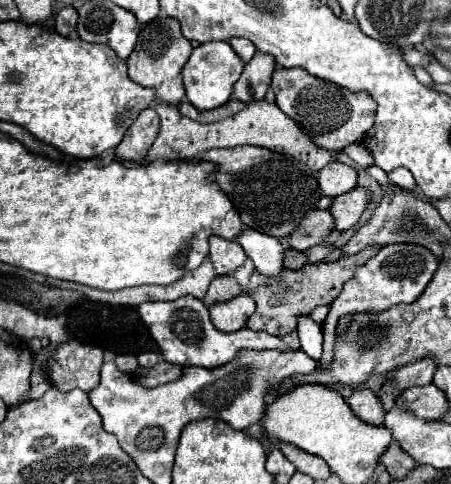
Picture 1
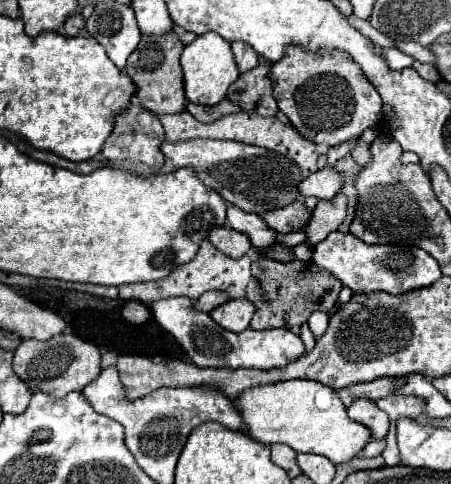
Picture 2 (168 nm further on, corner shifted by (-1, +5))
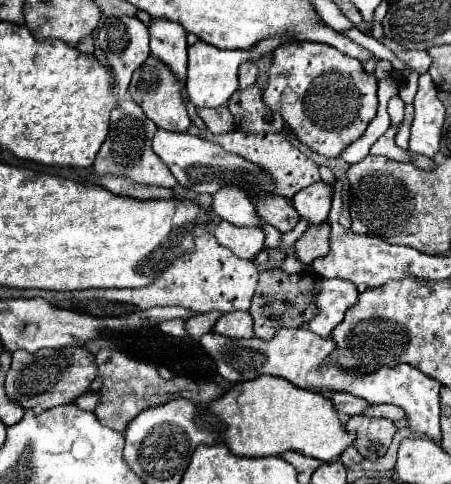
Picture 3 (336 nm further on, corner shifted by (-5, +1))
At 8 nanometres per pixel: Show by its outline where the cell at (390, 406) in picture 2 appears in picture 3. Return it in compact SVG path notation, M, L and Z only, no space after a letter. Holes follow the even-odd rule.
M372 405L370 409L364 411L364 415L368 415L368 417L386 417L386 419L392 419L394 423L402 423L406 419L406 413L402 413L394 405Z

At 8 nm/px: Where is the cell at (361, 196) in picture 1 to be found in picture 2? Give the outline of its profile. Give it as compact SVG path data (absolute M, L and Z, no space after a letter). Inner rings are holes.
M338 193L334 199L318 201L316 209L312 211L312 219L304 229L306 243L314 247L320 241L324 241L328 233L340 227L344 217L346 217L346 197L342 193Z

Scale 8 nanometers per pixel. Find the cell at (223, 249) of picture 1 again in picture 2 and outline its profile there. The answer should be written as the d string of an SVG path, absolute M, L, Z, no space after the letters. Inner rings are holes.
M224 225L214 227L210 231L208 239L216 249L220 249L224 255L230 255L232 259L242 257L252 247L250 237L246 233L238 233L234 229L230 229L230 227L224 227Z

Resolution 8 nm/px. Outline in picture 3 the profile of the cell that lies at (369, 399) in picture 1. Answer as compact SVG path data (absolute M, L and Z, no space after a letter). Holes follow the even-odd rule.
M354 415L346 423L348 431L354 431L358 437L354 441L354 447L366 457L376 459L386 453L386 449L392 443L396 425L390 419L378 419L378 417L366 417L366 415Z

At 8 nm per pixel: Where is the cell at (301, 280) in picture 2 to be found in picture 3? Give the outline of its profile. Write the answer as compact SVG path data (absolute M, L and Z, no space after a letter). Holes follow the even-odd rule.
M270 269L260 273L260 281L252 299L250 315L254 319L254 335L260 339L270 339L278 329L294 329L308 325L308 321L318 315L318 307L314 303L316 293L320 293L322 279L316 273L298 273L288 275L280 269Z

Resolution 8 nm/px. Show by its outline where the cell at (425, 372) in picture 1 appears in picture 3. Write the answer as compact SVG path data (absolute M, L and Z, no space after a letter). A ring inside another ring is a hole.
M332 393L330 395L336 411L340 413L348 413L348 415L358 415L358 413L364 413L370 403L362 397L356 397L356 395L350 395L350 393Z

